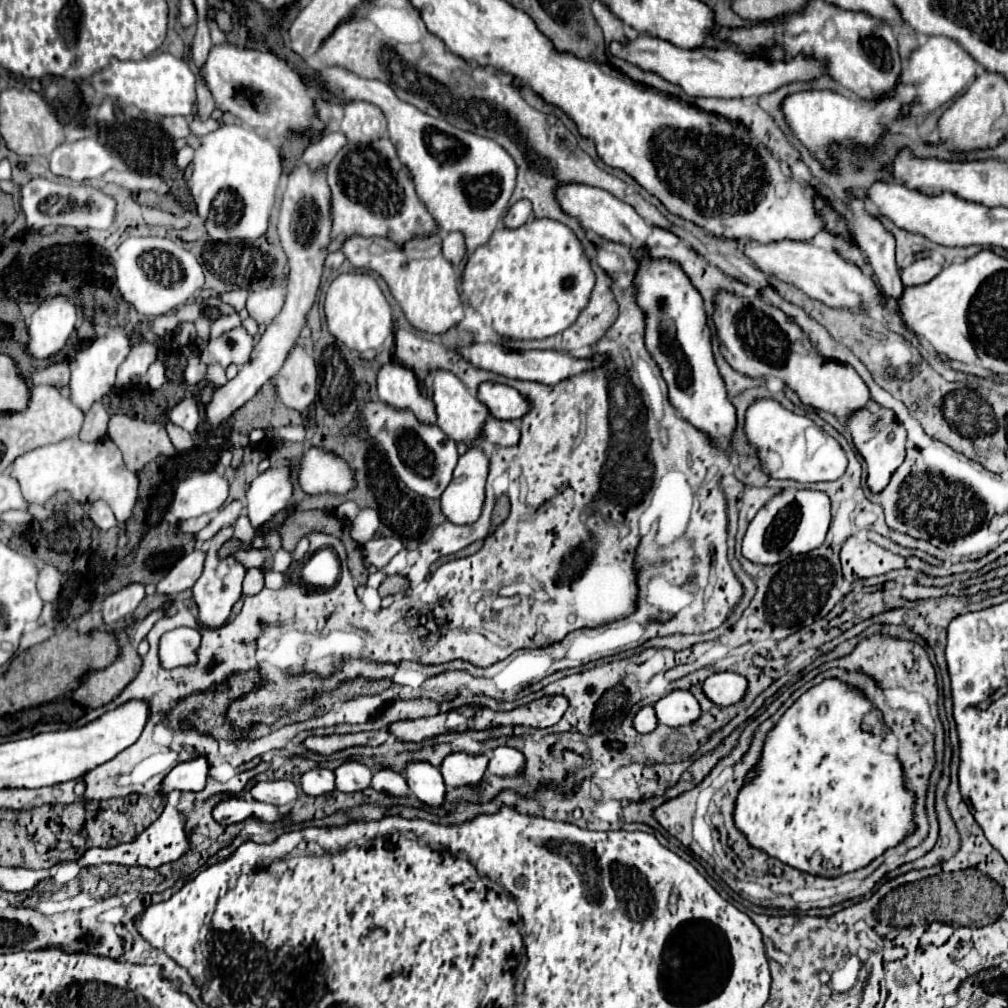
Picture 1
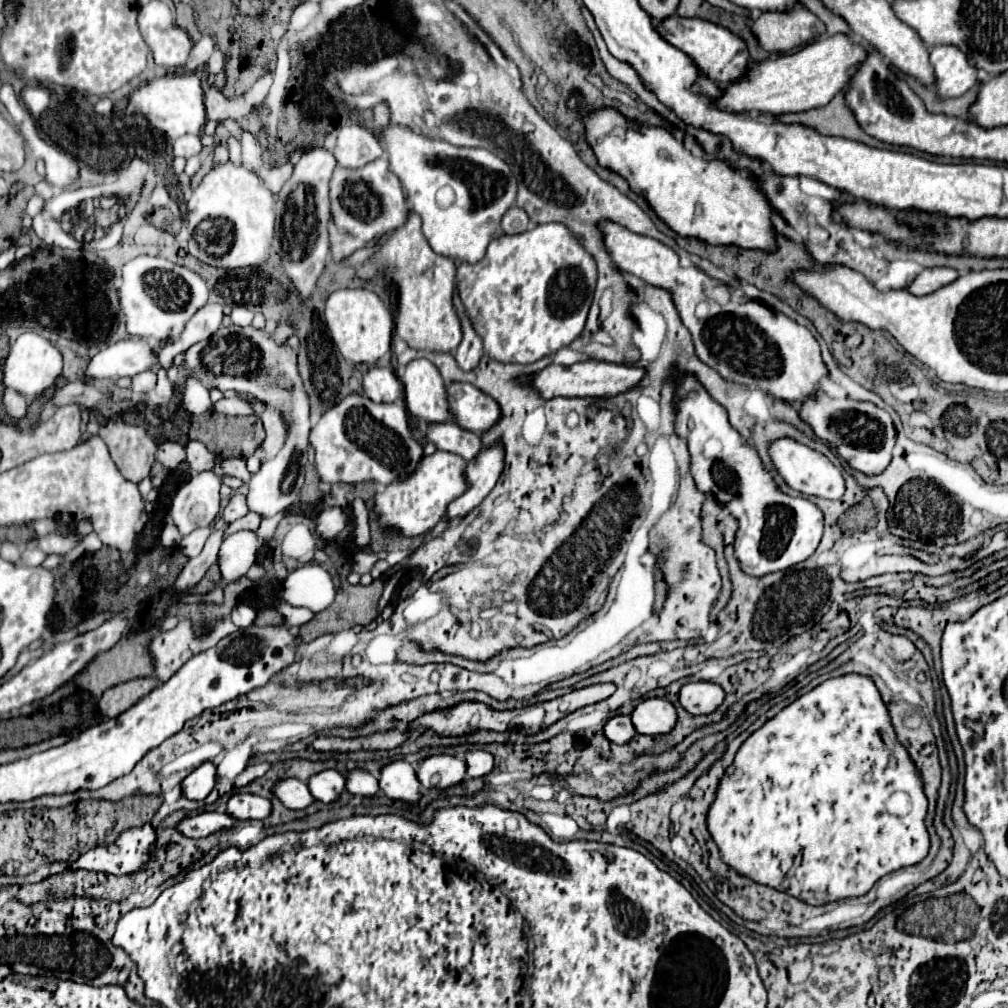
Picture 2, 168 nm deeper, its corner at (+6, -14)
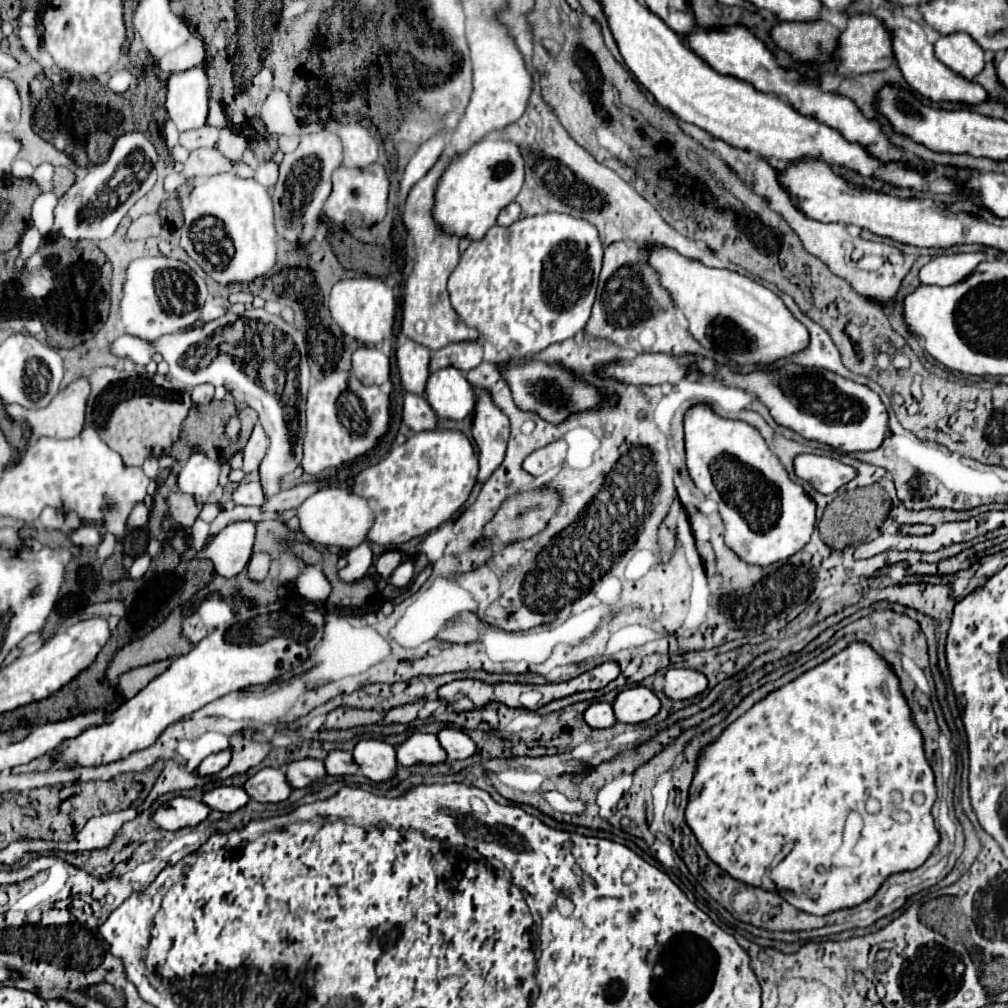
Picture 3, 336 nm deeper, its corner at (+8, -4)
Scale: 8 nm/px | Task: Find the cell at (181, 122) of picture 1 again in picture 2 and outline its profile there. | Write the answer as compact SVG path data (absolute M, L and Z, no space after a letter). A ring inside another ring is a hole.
M184 135L184 137L178 137L174 141L174 155L188 159L200 151L202 151L202 143L200 143L198 135Z

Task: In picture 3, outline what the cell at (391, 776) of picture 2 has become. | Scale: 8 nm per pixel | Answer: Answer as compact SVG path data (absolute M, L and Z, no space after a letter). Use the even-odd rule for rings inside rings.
M362 739L352 749L354 763L372 781L386 781L396 773L396 749L378 739Z

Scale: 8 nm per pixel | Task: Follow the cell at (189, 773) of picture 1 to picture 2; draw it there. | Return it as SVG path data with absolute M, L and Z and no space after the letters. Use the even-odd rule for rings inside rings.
M202 763L182 781L182 793L192 801L204 801L214 787L216 767L212 763Z

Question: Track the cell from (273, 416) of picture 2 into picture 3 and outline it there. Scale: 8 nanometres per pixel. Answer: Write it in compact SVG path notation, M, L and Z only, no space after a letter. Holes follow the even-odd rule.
M258 425L252 431L252 435L250 435L250 439L248 439L248 443L246 443L244 451L242 451L242 455L244 455L242 471L244 473L252 473L252 471L258 469L258 465L260 465L264 453L266 453L266 445L268 445L268 437L266 437L264 429Z

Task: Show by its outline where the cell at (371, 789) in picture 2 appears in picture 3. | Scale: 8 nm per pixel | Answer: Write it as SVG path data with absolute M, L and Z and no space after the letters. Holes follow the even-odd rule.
M330 751L324 757L324 767L328 775L354 775L358 765L354 765L350 751Z

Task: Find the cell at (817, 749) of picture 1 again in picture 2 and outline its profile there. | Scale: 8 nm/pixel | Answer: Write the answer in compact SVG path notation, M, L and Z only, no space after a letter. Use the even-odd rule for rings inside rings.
M844 675L844 677L828 679L828 681L820 683L818 687L814 687L812 691L808 691L806 695L798 697L794 703L790 703L786 709L782 709L774 719L766 721L756 733L752 733L742 743L742 747L736 753L734 763L728 767L724 779L720 781L720 787L718 787L718 793L716 793L716 801L712 803L712 807L708 811L708 831L710 831L712 839L716 841L716 845L720 847L722 859L730 867L734 867L740 875L746 875L752 881L764 883L764 885L770 885L770 887L780 887L782 885L788 869L794 865L794 859L802 853L802 865L796 869L794 877L790 879L788 893L798 897L798 899L804 899L808 905L824 905L824 903L838 901L838 899L844 899L844 897L864 895L864 893L870 891L870 887L882 875L892 873L892 871L896 871L900 867L914 865L914 863L922 861L926 857L926 853L928 853L928 847L930 847L928 831L926 831L926 825L924 825L926 809L928 809L928 801L926 801L926 795L922 791L920 775L918 775L912 759L908 757L908 751L896 741L888 709L882 703L880 693L874 687L872 679L862 677L862 675ZM894 793L906 793L910 797L912 807L910 807L910 811L906 815L892 815L888 811L888 799Z

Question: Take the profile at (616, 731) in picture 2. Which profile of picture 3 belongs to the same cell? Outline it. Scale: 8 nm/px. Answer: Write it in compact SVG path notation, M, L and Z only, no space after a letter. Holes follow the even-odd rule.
M592 703L586 711L584 711L584 721L590 727L596 729L604 729L604 727L612 727L614 725L614 711L610 703Z

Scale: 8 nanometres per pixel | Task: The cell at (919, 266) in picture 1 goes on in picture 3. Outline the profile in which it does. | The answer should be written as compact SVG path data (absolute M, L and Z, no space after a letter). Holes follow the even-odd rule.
M984 251L938 255L920 269L920 281L924 285L942 285L942 287L958 283L972 275L974 269L986 259L988 255Z

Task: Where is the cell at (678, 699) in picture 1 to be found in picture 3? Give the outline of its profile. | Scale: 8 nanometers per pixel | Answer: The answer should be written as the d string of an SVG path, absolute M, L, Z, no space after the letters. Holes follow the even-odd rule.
M636 685L620 691L612 703L612 709L616 719L622 723L644 723L660 711L660 701L648 687Z

